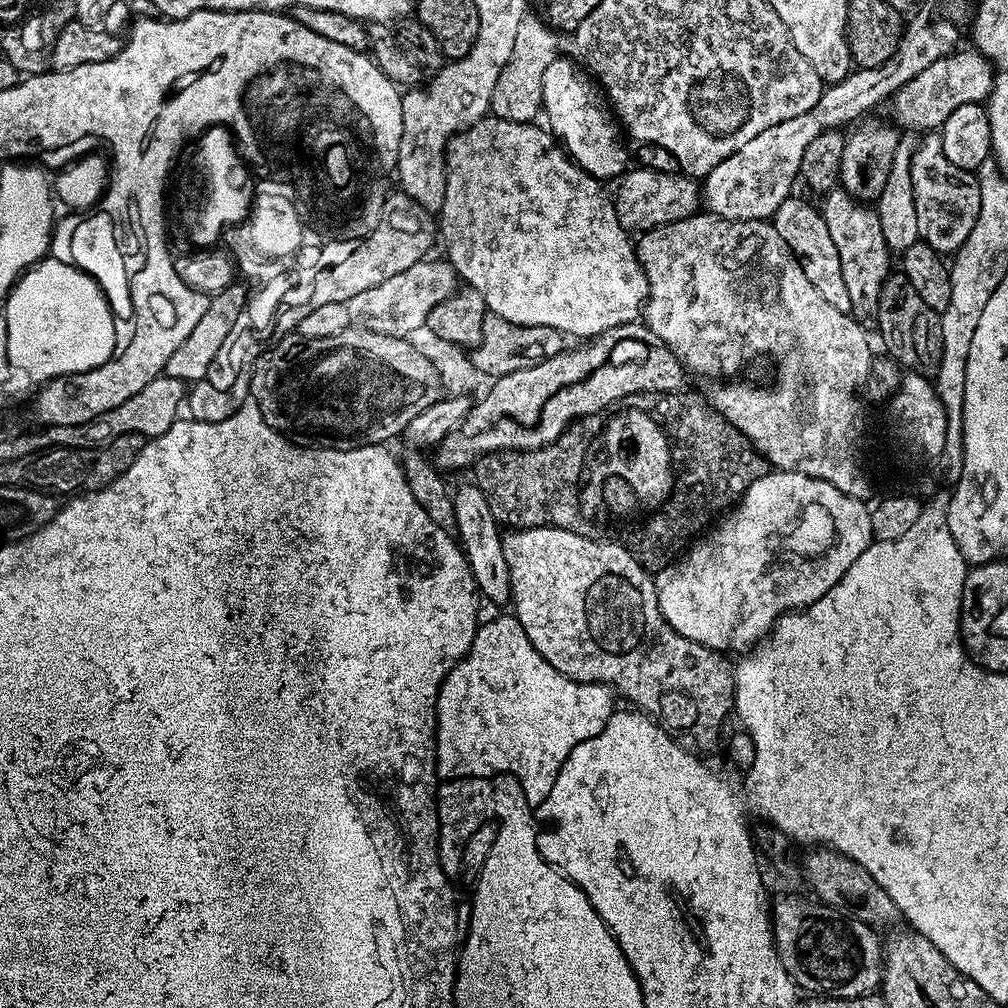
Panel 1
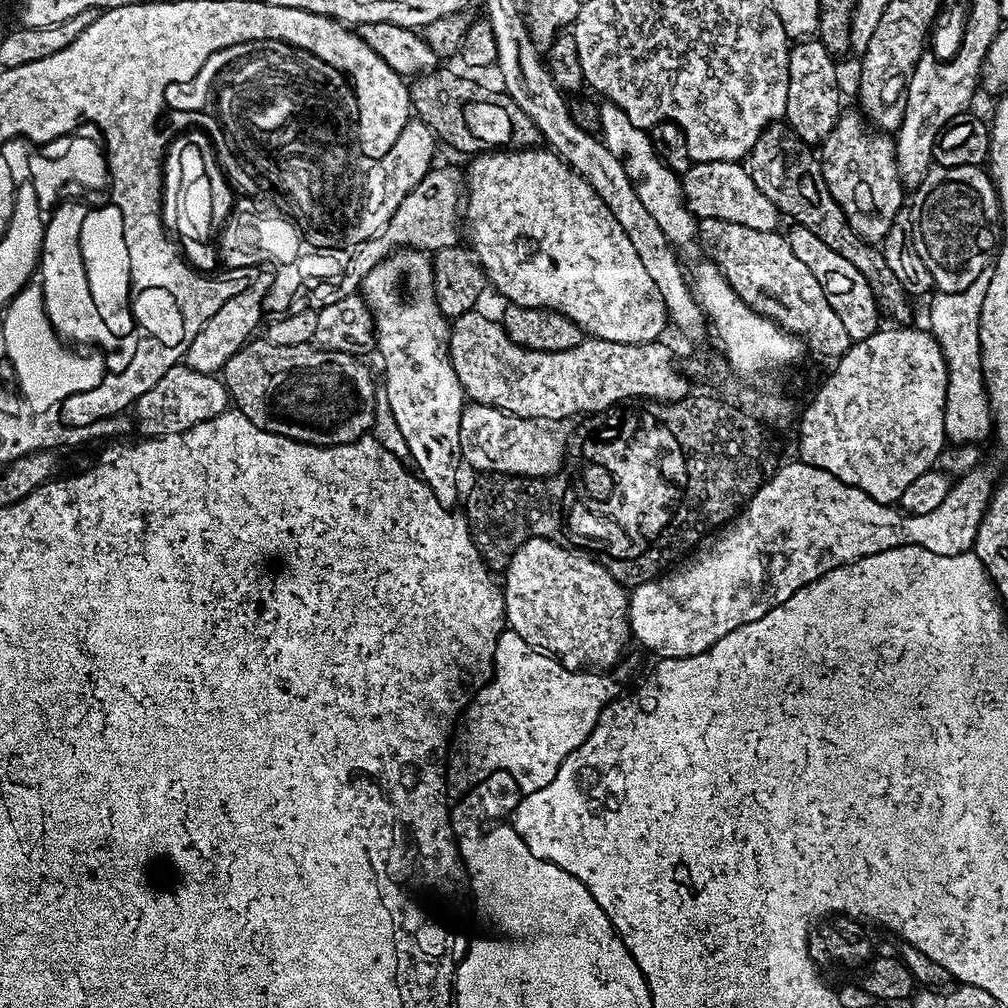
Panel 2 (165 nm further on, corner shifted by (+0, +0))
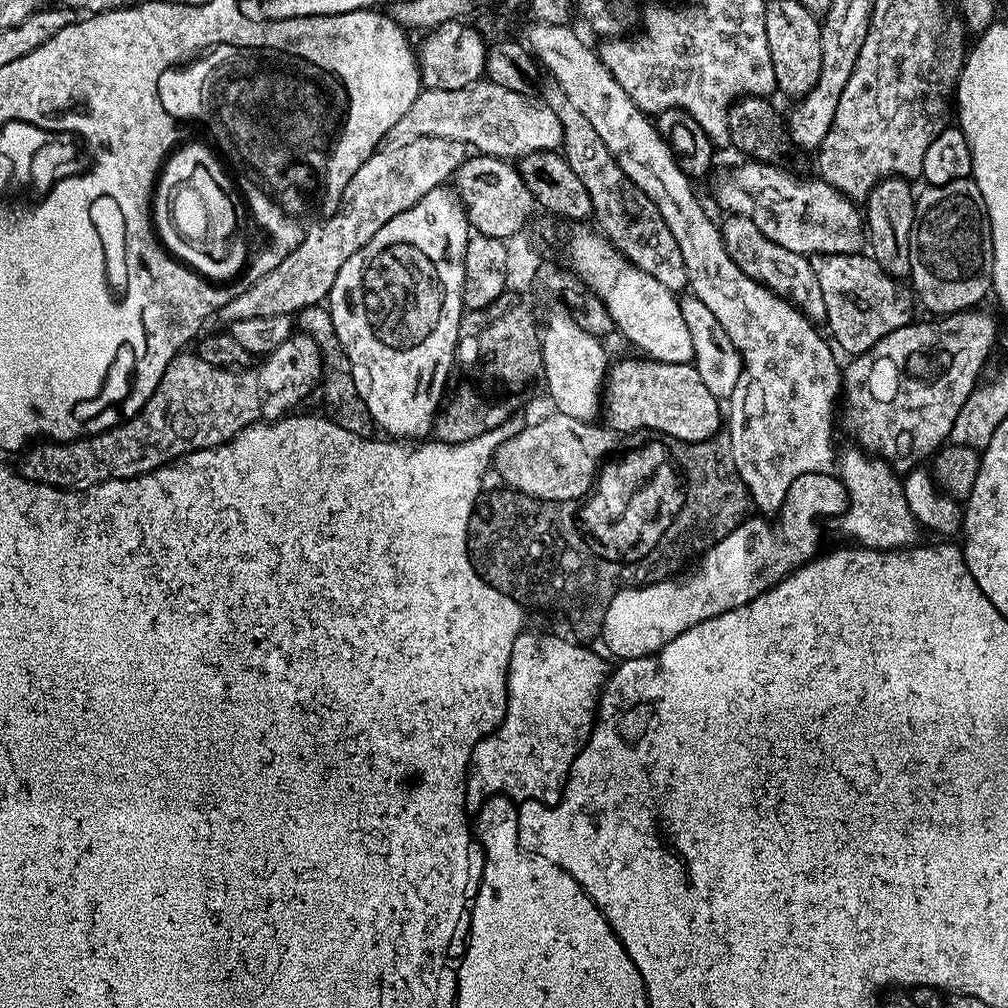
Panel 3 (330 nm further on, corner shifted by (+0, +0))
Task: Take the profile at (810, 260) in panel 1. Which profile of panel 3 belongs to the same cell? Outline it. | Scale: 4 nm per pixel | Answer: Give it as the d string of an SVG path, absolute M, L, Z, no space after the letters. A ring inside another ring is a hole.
M817 254L811 261L826 302L826 327L832 331L831 339L841 353L849 352L849 357L858 357L886 338L886 334L913 323L913 293L905 285L904 289L897 277L884 272L871 255Z

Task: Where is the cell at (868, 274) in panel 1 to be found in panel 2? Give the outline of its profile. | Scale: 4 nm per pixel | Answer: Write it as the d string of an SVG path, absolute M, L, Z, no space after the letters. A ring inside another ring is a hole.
M841 111L834 130L825 138L823 144L819 145L818 157L822 168L822 175L829 186L830 193L838 206L845 212L850 226L872 245L879 245L890 230L894 218L905 207L904 195L906 189L900 181L898 166L896 165L896 142L891 135L885 134L871 127L859 111Z

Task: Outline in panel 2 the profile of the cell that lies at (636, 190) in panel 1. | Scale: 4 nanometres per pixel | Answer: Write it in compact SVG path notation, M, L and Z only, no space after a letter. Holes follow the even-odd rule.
M734 160L722 162L693 163L690 170L683 173L684 198L688 209L697 221L721 220L722 222L738 222L742 226L750 226L750 230L775 232L781 226L782 216L774 203L766 198L766 194L755 185L752 173L743 163Z

